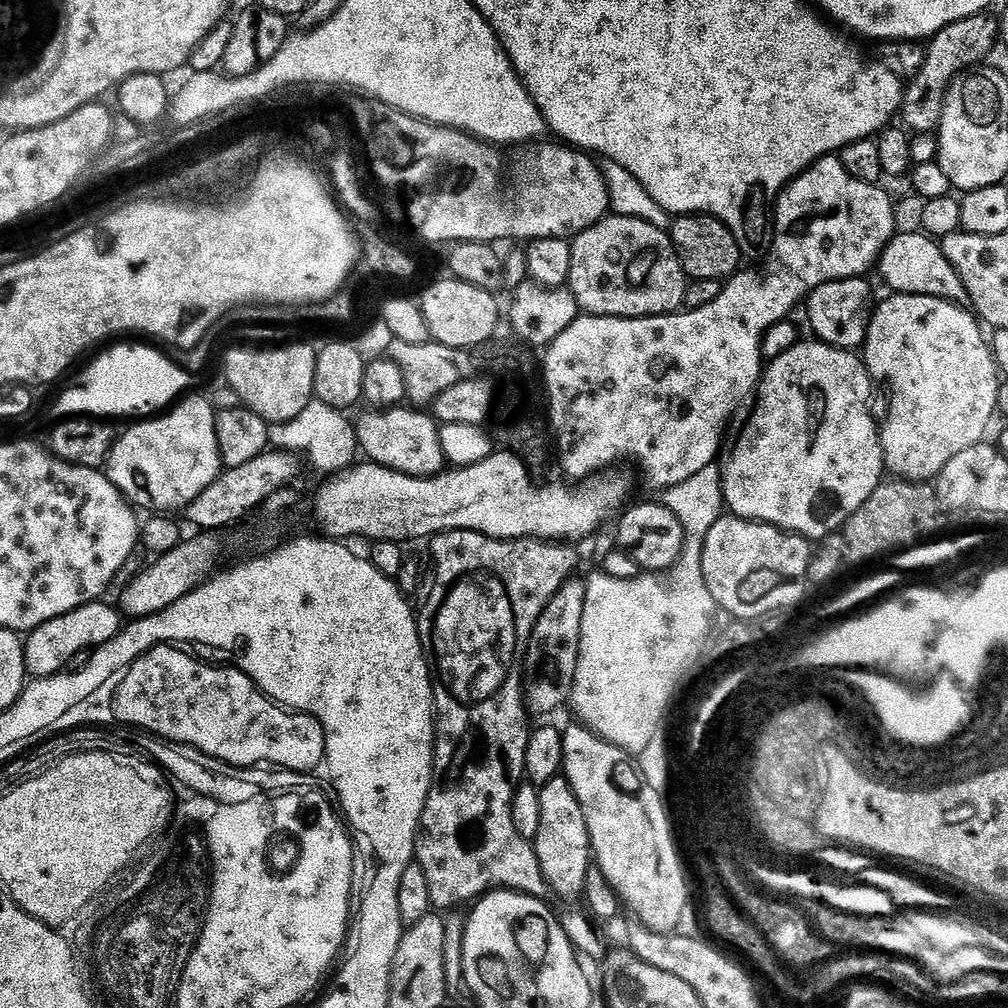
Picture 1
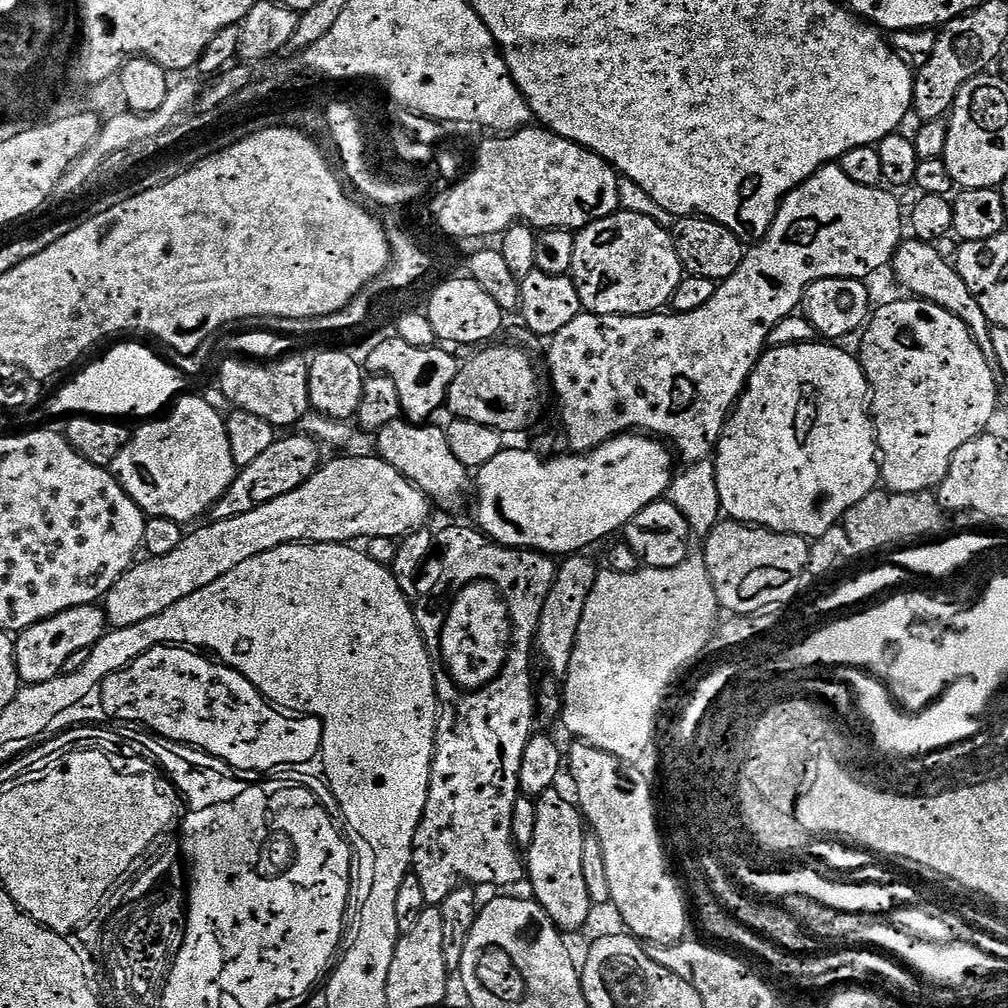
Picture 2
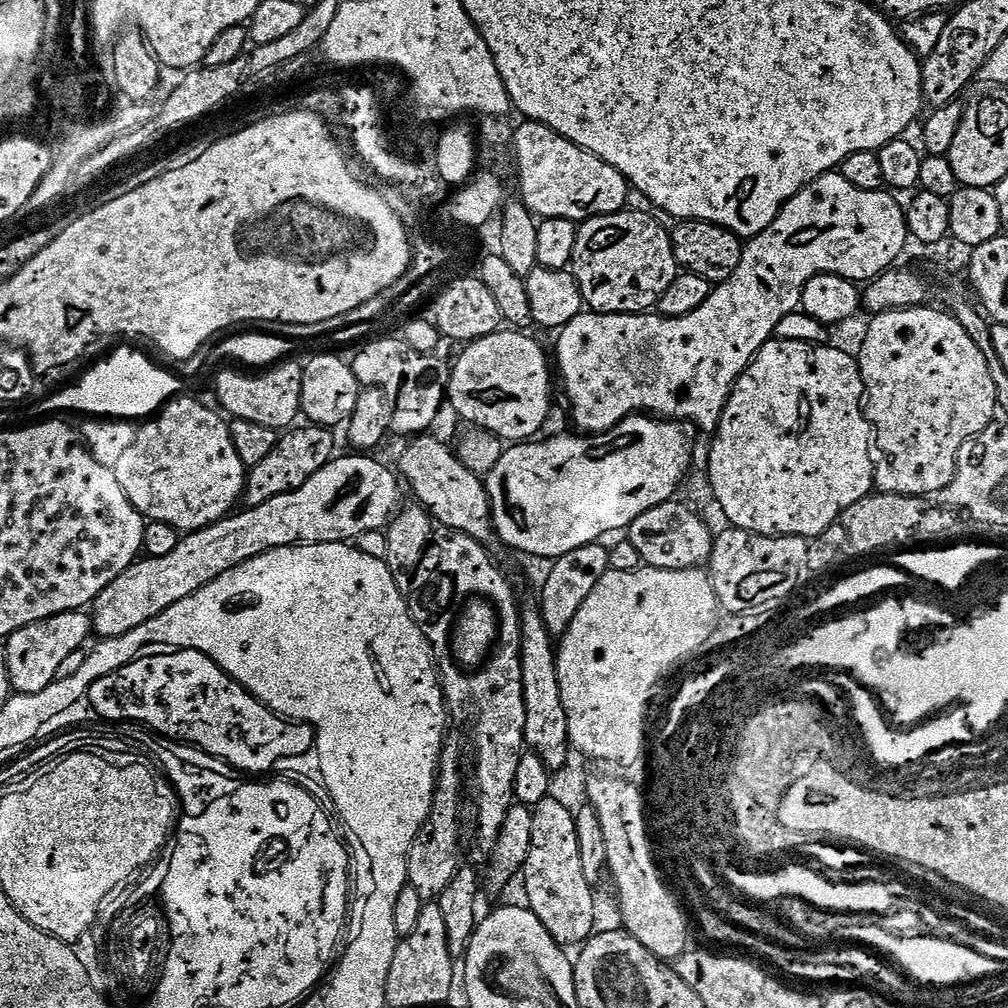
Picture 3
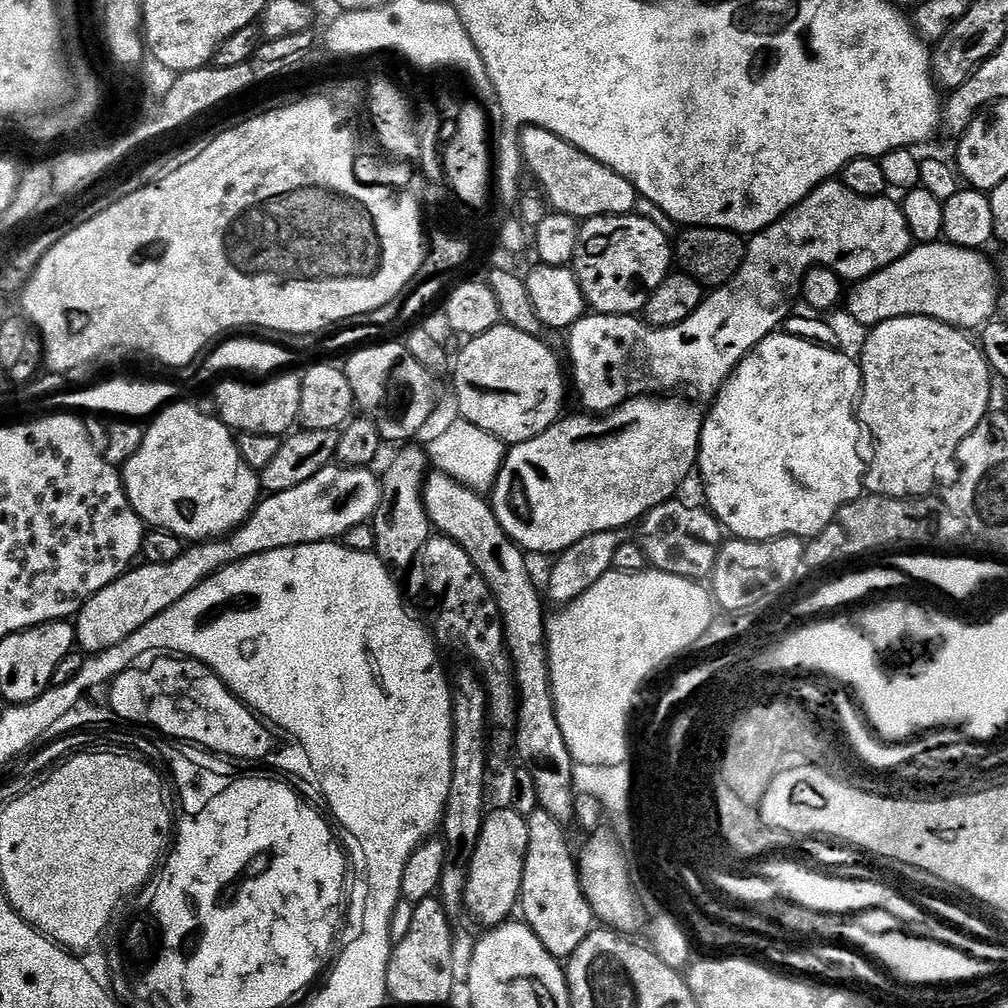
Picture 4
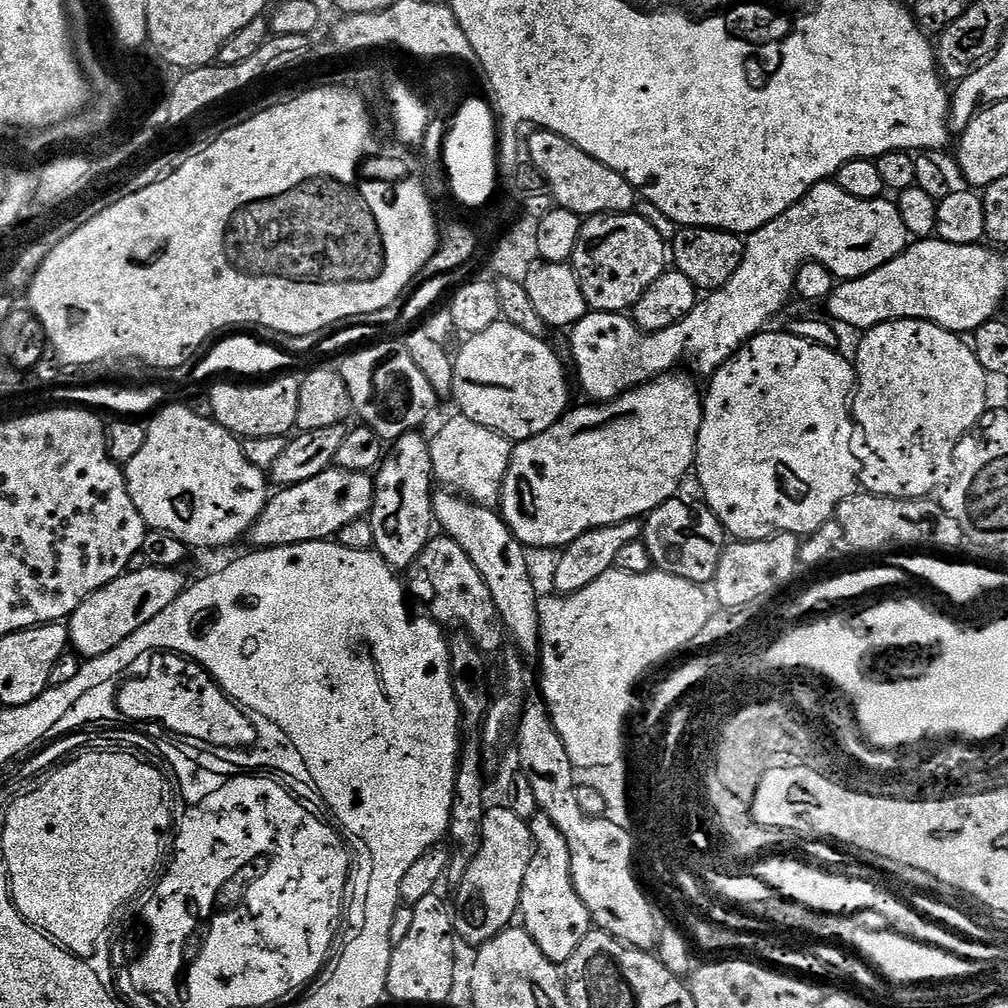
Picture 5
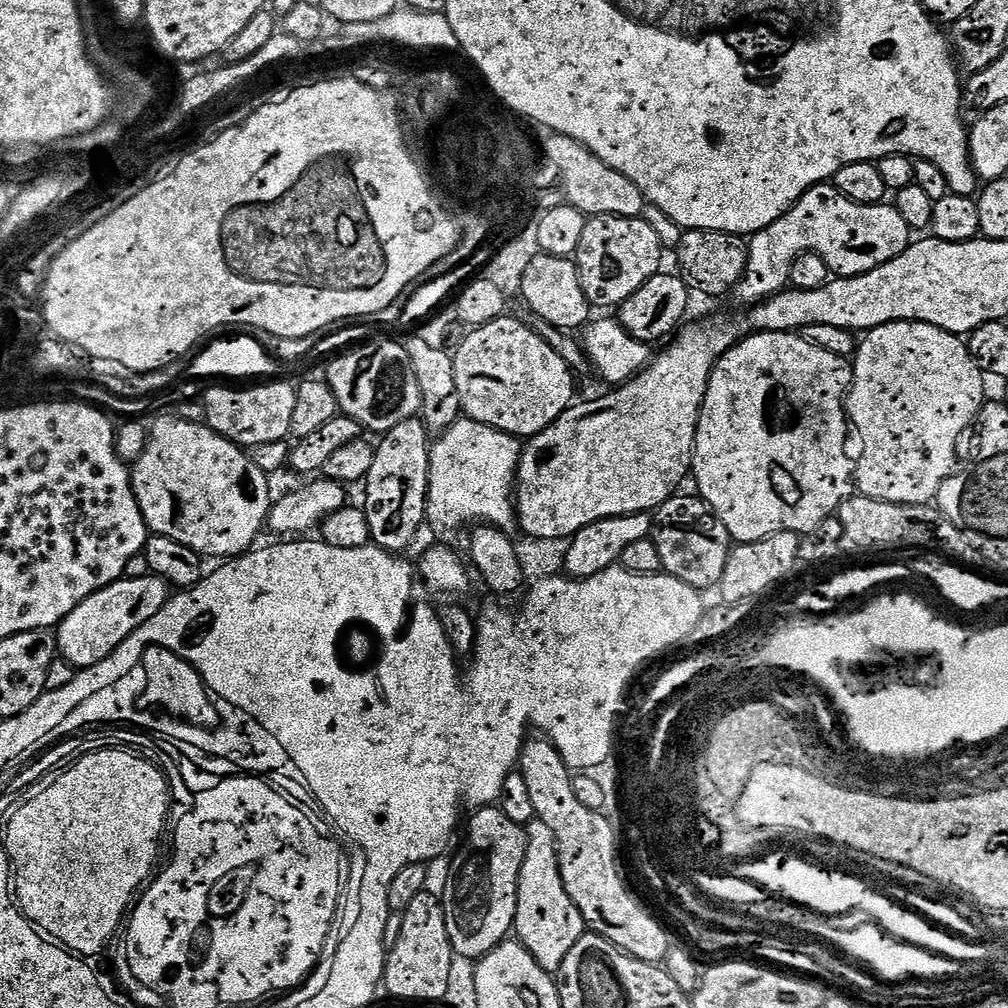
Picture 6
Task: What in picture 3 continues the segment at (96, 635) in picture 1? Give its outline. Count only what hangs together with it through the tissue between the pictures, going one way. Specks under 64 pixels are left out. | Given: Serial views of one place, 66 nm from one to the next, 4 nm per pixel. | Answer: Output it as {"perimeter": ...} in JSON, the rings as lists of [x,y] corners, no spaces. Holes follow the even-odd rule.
{"perimeter":[[[84,610],[63,612],[13,632],[7,637],[5,644],[8,645],[3,645],[2,648],[6,654],[6,670],[8,680],[12,683],[12,692],[25,696],[46,690],[46,686],[57,680],[55,675],[62,660],[74,651],[83,649],[87,645],[88,636],[92,635],[92,617]]]}

